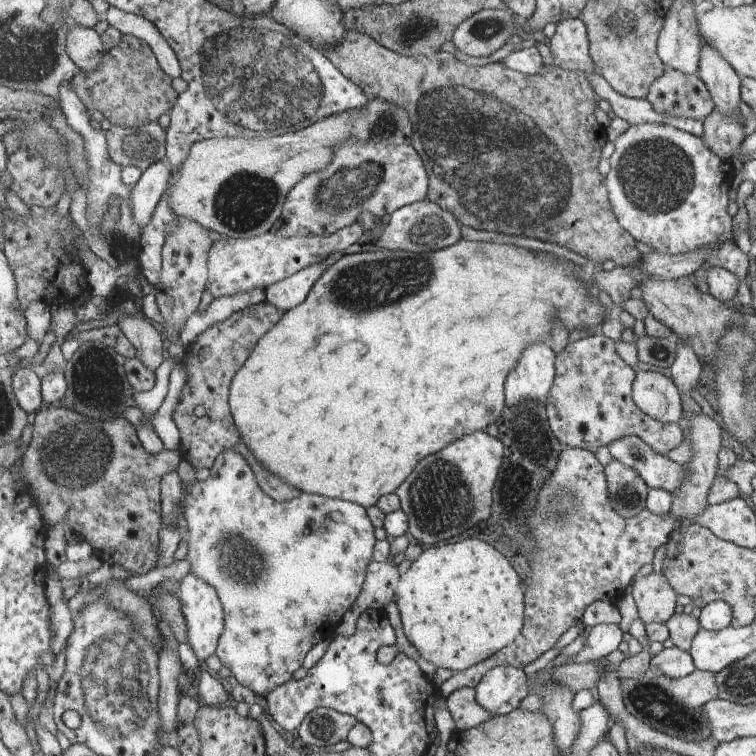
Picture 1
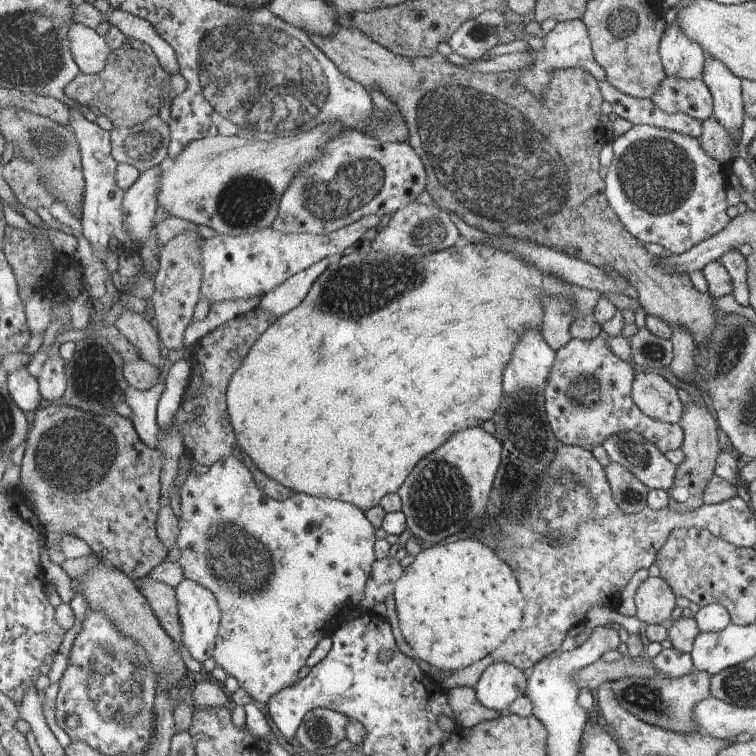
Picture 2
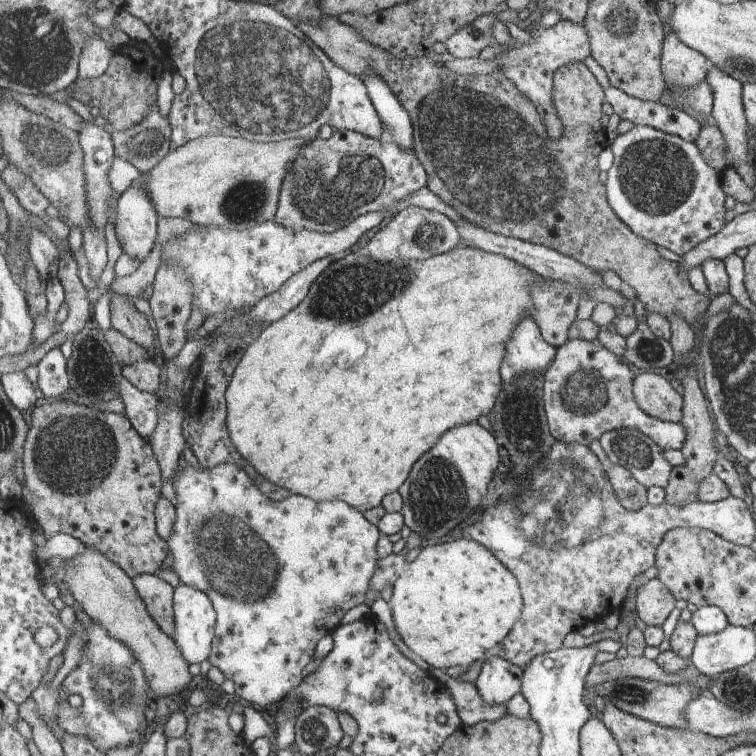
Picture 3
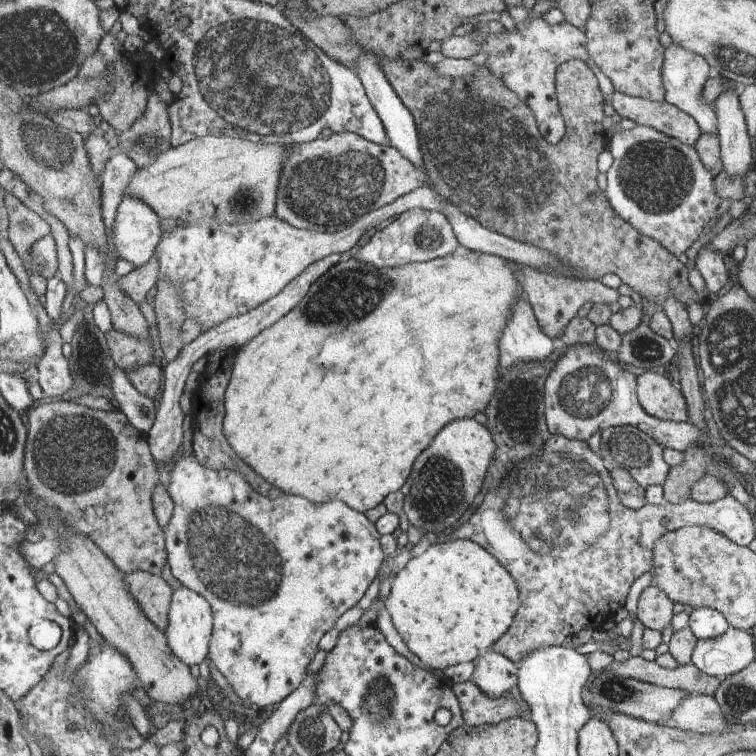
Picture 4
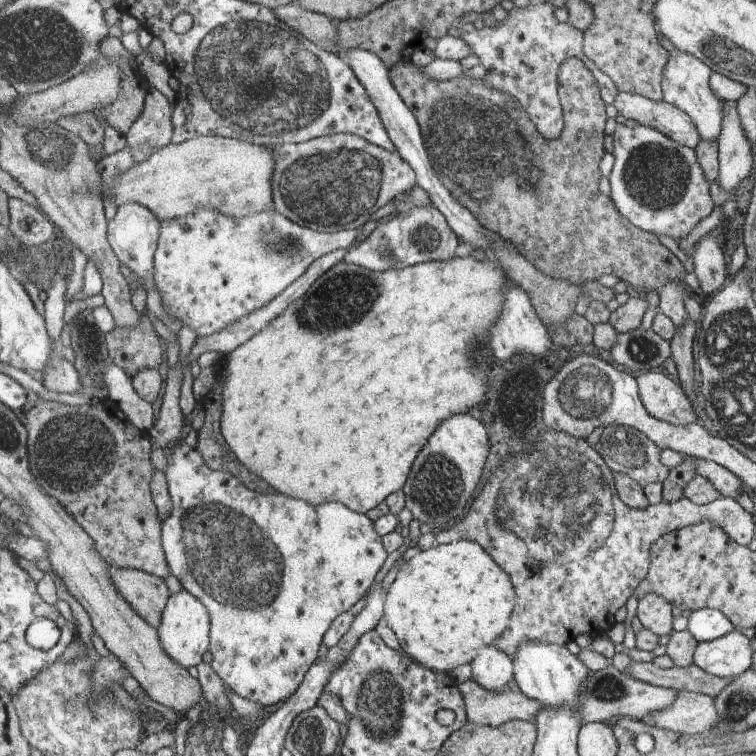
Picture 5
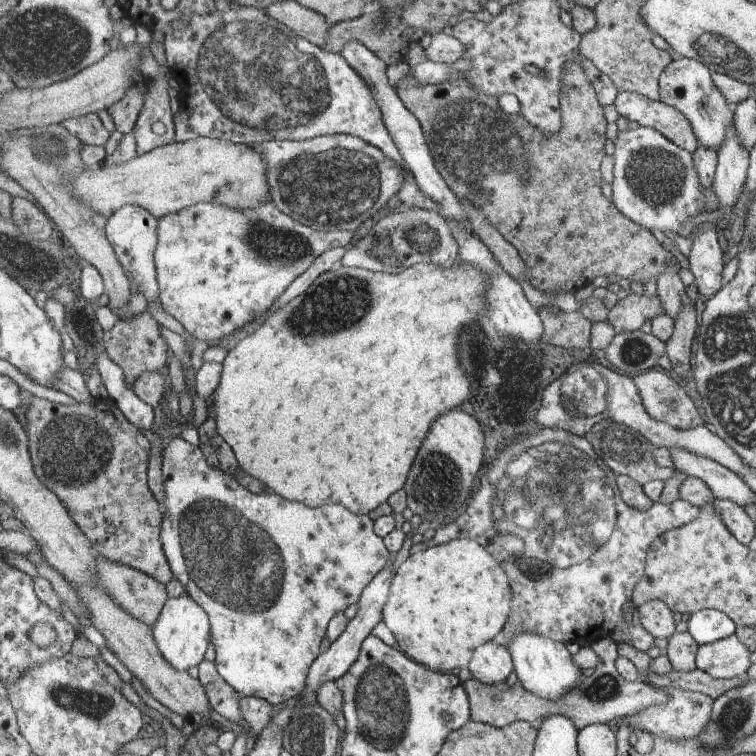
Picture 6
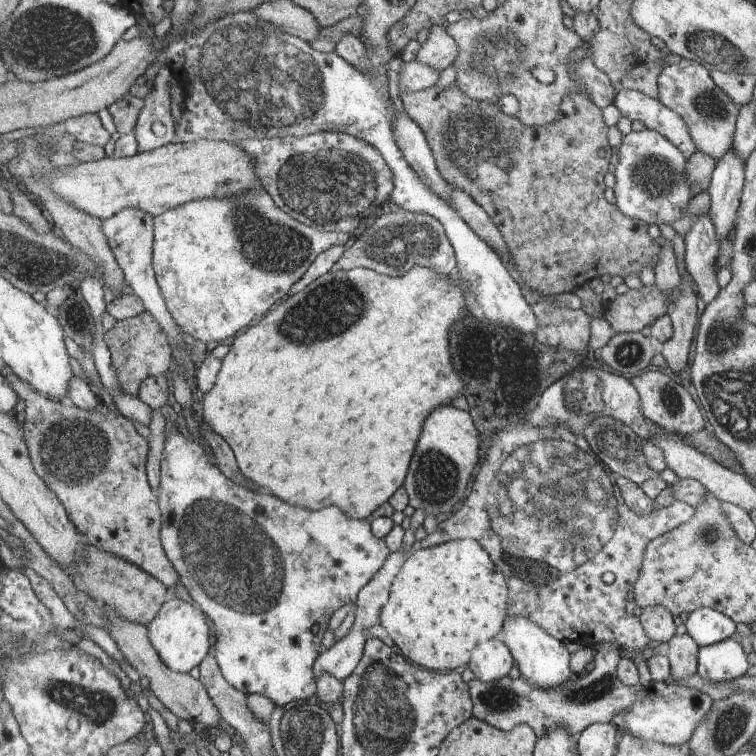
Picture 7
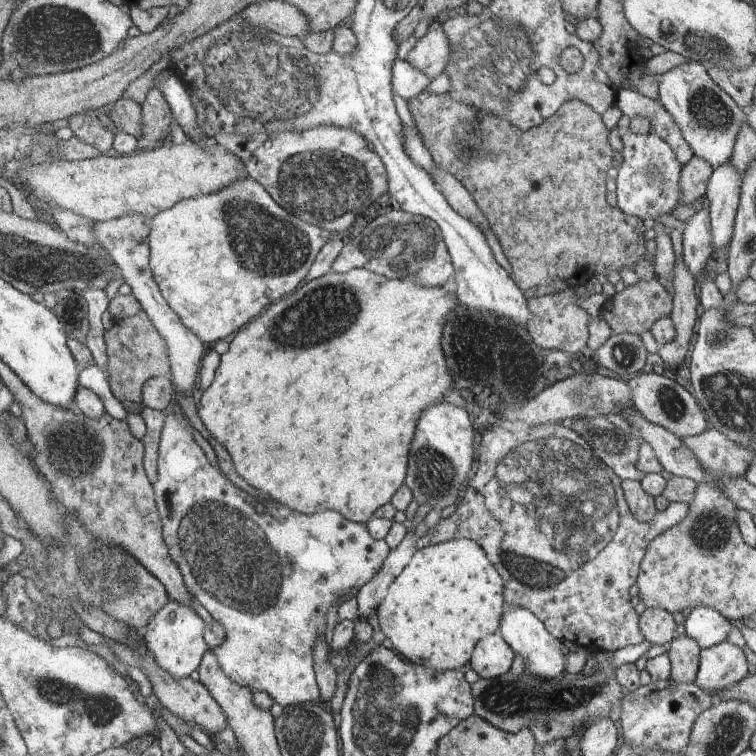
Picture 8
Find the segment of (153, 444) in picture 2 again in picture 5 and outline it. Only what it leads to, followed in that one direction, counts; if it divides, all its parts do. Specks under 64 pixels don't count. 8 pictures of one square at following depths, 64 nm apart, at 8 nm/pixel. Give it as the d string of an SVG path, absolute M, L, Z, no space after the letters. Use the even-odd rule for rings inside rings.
M114 363L105 372L109 398L114 400L127 418L142 431L148 433L156 422L155 408L143 396L137 394L133 379L124 368Z

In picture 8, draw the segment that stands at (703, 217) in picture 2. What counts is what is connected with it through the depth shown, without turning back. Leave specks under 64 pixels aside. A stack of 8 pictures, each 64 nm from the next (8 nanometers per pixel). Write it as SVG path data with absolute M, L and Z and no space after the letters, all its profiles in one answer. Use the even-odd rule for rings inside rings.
M652 131L627 136L622 155L622 163L616 166L615 173L617 206L623 209L623 212L649 220L663 214L669 215L679 204L682 204L683 164L675 148L671 148L671 144L667 144L659 134Z

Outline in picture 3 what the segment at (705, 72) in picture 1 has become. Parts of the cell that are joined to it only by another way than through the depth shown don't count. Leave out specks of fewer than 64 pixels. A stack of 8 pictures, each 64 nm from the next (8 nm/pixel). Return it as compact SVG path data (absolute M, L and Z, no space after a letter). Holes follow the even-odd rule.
M710 65L706 81L714 92L712 121L726 140L726 166L735 169L739 164L752 162L741 100L742 84L714 65Z

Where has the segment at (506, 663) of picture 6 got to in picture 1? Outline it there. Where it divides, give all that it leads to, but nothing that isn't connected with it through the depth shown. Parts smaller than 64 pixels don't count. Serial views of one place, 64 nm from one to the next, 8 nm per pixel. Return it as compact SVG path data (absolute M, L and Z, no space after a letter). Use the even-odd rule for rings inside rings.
M511 665L498 666L483 673L483 680L476 686L476 699L483 708L494 715L506 715L519 708L521 700L530 694L530 679L521 668Z

